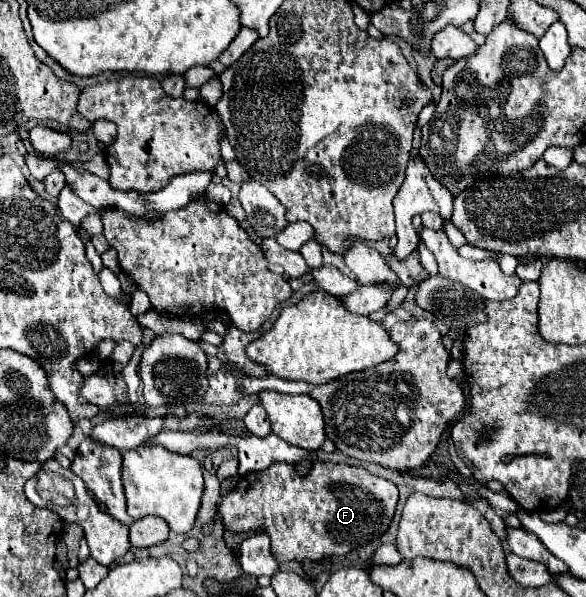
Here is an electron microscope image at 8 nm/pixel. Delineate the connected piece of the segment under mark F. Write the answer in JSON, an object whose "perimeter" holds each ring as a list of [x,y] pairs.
{"perimeter":[[[274,462],[262,472],[246,474],[238,480],[236,488],[230,490],[218,510],[224,520],[224,530],[234,534],[246,534],[246,532],[264,532],[270,536],[272,542],[272,556],[278,564],[290,562],[290,560],[310,560],[310,562],[322,562],[324,558],[332,556],[344,556],[354,548],[366,546],[368,542],[380,538],[394,516],[398,502],[398,488],[378,476],[372,476],[368,470],[360,466],[348,466],[348,464],[332,464],[332,462],[318,462],[310,468],[308,474],[300,476],[296,472],[294,464],[288,462]]]}

